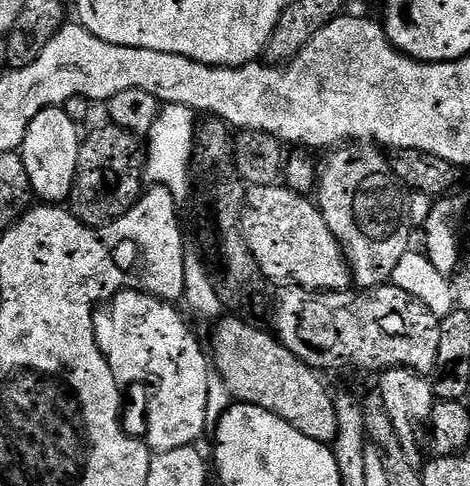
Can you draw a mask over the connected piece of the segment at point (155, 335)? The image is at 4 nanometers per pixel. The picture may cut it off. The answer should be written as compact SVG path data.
M118 291L106 305L100 306L95 312L95 340L115 380L120 385L144 383L151 390L151 404L147 407L147 435L145 434L145 442L151 448L152 452L155 453L198 444L200 442L198 439L208 430L205 425L205 409L209 405L209 381L213 377L212 368L209 366L209 355L205 350L204 344L202 347L199 344L198 337L187 328L186 321L171 307L174 306L170 302L161 300L156 295L147 295L144 291Z

